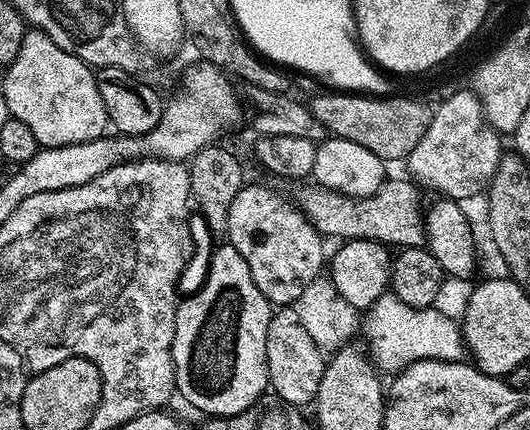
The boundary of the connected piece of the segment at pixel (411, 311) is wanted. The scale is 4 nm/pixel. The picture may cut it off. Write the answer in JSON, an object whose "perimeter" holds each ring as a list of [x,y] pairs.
{"perimeter":[[[385,293],[367,308],[362,319],[362,336],[368,342],[367,354],[381,372],[397,373],[412,362],[437,359],[442,362],[458,362],[466,355],[462,327],[448,315],[436,311],[435,306],[411,307],[406,301]]]}

